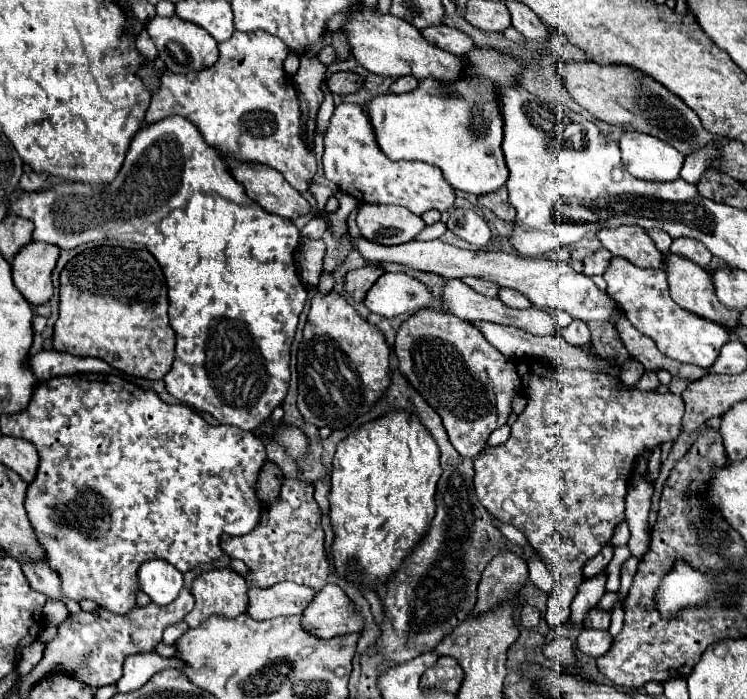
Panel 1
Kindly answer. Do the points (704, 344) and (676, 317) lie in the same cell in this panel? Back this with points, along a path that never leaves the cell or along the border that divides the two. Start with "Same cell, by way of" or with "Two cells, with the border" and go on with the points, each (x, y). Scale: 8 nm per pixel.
Same cell, by way of (684, 337)

